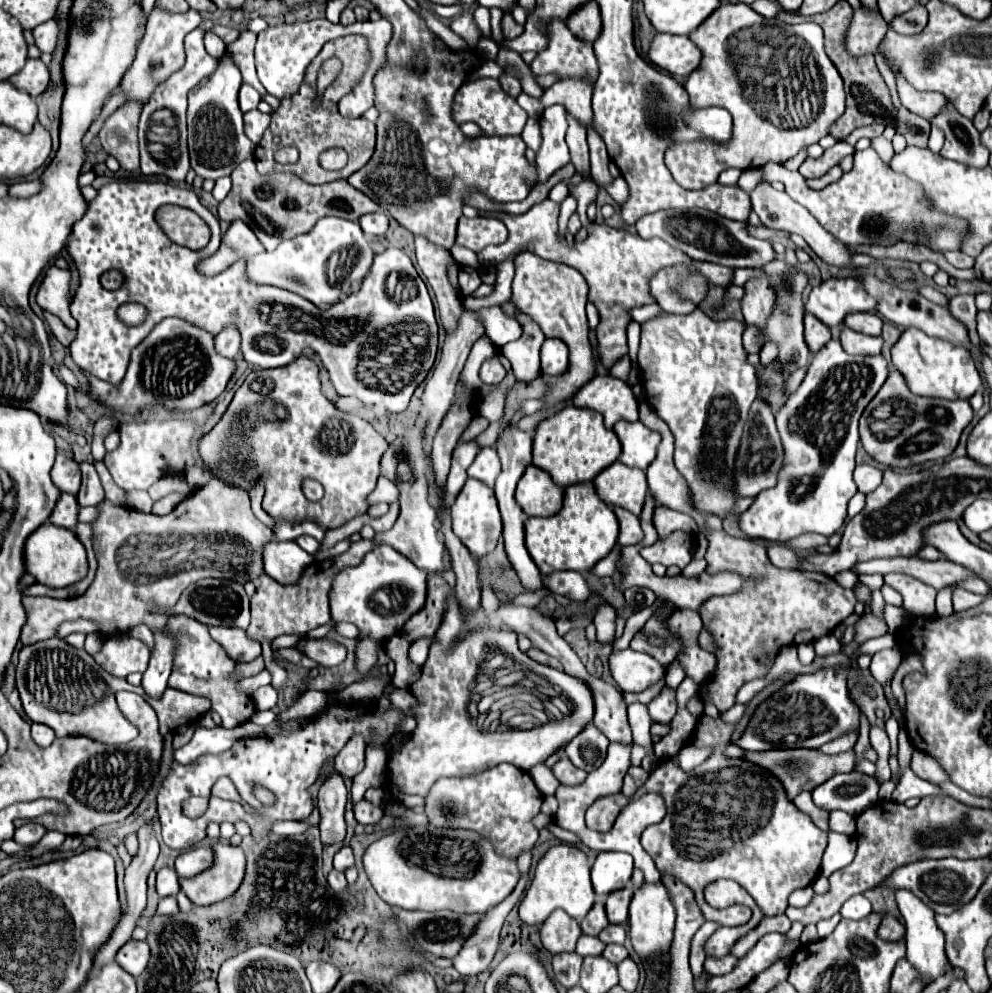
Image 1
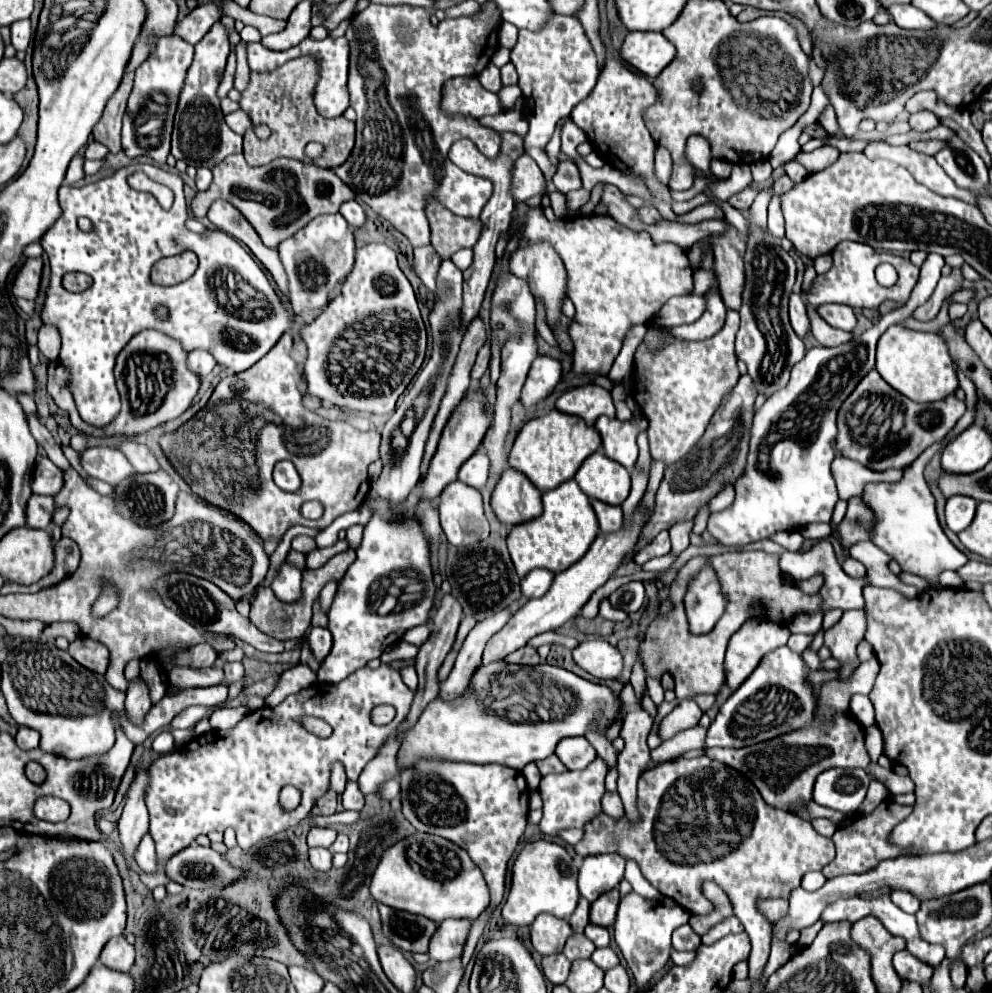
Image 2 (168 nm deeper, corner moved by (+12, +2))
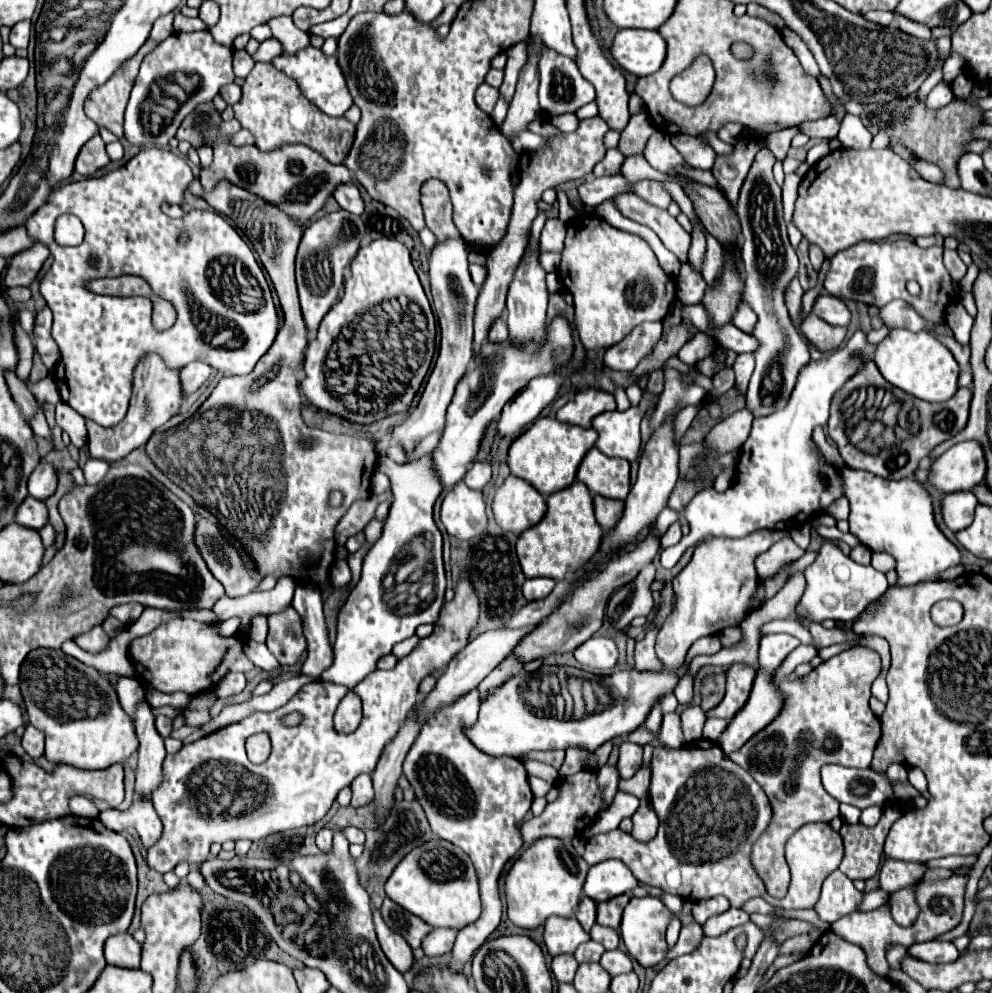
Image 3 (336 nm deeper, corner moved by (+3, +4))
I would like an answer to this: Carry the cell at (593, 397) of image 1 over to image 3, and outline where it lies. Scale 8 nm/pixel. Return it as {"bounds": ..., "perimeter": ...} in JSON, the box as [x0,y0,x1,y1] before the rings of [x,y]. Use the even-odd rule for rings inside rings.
{"bounds":[557,390,615,428],"perimeter":[[[583,390],[571,402],[567,402],[561,410],[557,410],[557,420],[569,422],[581,428],[591,428],[591,420],[607,410],[615,410],[615,398],[603,390]]]}

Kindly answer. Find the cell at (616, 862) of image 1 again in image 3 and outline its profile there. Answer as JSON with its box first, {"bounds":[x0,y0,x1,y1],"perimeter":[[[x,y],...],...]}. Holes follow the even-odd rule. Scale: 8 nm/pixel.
{"bounds":[583,860,639,902],"perimeter":[[[607,860],[589,868],[583,892],[595,902],[603,902],[621,894],[631,894],[637,886],[639,882],[621,860]]]}

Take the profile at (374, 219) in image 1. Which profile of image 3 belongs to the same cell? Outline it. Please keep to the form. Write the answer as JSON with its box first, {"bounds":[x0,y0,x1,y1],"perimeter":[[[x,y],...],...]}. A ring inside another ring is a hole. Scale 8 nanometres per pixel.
{"bounds":[333,184,365,214],"perimeter":[[[343,184],[339,188],[335,188],[333,192],[333,198],[337,200],[337,204],[347,210],[347,212],[353,212],[353,214],[363,214],[365,210],[365,204],[363,204],[363,198],[359,194],[359,188],[355,184]]]}

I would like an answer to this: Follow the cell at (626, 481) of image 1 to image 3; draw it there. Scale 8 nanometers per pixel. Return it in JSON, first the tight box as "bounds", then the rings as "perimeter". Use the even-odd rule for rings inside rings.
{"bounds":[577,448,629,500],"perimeter":[[[591,448],[577,470],[577,480],[593,494],[625,500],[629,492],[629,462],[609,458],[597,448]]]}

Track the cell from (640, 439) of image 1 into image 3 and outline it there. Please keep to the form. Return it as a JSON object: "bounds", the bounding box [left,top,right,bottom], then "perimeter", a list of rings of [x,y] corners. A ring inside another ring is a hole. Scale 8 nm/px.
{"bounds":[591,400,647,462],"perimeter":[[[643,400],[637,408],[627,408],[625,412],[613,410],[595,416],[595,420],[591,422],[599,434],[595,446],[603,454],[625,458],[629,462],[637,460],[641,450],[639,424],[645,414],[645,402],[647,400]]]}

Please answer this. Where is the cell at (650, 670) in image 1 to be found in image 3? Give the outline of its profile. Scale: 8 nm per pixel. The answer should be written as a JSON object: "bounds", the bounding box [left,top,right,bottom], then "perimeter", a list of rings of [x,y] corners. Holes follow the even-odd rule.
{"bounds":[573,636,619,670],"perimeter":[[[593,636],[583,646],[579,646],[573,654],[579,664],[593,670],[611,670],[617,664],[617,656],[619,656],[615,642],[603,636]]]}

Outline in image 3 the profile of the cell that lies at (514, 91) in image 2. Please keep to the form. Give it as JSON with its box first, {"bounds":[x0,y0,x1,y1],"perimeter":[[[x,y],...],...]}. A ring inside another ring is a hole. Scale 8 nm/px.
{"bounds":[491,97,509,127],"perimeter":[[[499,97],[493,112],[491,113],[492,120],[496,123],[497,127],[501,125],[501,123],[504,121],[507,112],[509,109],[509,103],[507,103],[503,98]]]}

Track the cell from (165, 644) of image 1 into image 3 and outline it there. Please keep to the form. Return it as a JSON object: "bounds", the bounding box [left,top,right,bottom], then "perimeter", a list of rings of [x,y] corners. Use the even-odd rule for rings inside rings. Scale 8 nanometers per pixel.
{"bounds":[135,702,165,798],"perimeter":[[[141,702],[135,712],[135,732],[139,740],[139,766],[137,766],[137,782],[135,782],[135,798],[151,796],[151,792],[161,782],[161,764],[165,758],[163,738],[155,730],[155,716],[147,702]]]}

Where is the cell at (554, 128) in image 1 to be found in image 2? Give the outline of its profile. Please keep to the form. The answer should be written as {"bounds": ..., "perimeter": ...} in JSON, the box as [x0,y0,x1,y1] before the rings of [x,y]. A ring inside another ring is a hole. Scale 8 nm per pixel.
{"bounds":[510,14,600,181],"perimeter":[[[552,14],[542,30],[518,32],[518,42],[512,48],[510,58],[518,70],[518,84],[526,98],[524,116],[530,124],[530,130],[524,136],[524,148],[526,154],[534,158],[545,179],[551,181],[557,165],[553,165],[546,156],[546,144],[552,138],[558,120],[566,118],[570,110],[592,92],[600,72],[596,54],[590,46],[590,40],[586,38],[586,32],[582,30],[582,24],[576,18]]]}

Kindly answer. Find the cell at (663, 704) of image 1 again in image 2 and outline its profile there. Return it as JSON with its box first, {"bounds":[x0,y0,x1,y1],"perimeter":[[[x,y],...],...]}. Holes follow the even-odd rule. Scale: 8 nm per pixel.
{"bounds":[618,706,658,810],"perimeter":[[[642,706],[630,710],[624,716],[620,736],[626,740],[624,750],[618,754],[618,794],[626,810],[636,810],[636,782],[648,770],[658,766],[650,758],[650,748],[646,738],[650,734],[654,718]]]}

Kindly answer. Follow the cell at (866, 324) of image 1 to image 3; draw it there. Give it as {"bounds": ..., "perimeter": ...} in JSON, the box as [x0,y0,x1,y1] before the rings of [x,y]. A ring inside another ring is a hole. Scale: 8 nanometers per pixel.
{"bounds":[813,294,851,326],"perimeter":[[[819,294],[815,304],[813,304],[813,312],[829,322],[829,324],[835,324],[835,326],[847,326],[851,322],[851,312],[849,308],[835,296],[829,296],[829,294]]]}

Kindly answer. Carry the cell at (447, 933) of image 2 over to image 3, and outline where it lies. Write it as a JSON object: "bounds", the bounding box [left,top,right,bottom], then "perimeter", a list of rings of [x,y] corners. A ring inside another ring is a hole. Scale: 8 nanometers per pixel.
{"bounds":[421,928,457,956],"perimeter":[[[435,928],[431,934],[423,938],[421,948],[425,956],[441,956],[453,948],[455,936],[457,936],[457,930],[453,928]]]}

